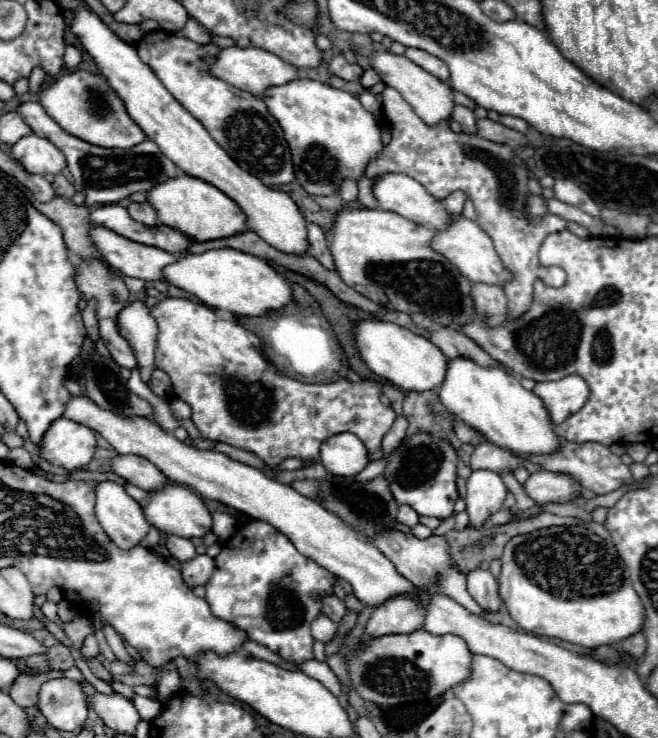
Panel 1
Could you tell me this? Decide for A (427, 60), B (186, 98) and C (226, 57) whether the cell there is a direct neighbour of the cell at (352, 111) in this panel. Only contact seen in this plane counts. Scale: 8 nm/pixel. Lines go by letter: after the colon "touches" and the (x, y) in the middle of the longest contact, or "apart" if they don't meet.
A: apart
B: touches (283, 135)
C: touches (279, 84)

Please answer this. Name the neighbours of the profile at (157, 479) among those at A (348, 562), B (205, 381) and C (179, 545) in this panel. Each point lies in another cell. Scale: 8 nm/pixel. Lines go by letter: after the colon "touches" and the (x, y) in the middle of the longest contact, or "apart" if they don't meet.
A: touches (149, 461)
B: apart
C: apart

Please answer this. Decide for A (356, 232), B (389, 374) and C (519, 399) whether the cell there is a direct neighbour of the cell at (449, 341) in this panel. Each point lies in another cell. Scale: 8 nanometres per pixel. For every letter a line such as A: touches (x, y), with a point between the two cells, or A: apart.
A: touches (449, 327)
B: touches (436, 346)
C: touches (474, 361)

